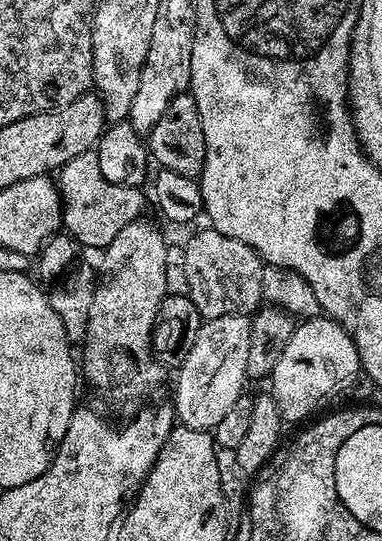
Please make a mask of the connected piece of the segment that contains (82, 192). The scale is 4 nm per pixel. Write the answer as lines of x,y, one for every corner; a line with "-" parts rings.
90,150
79,154
79,158
71,158
71,162
59,169
59,187
63,205
63,228
68,235
77,241
82,249
97,248
104,250
123,230
123,226
131,226
131,222
142,219
145,213
147,196
141,188
115,186
103,178
103,170
99,170
99,158
96,151

